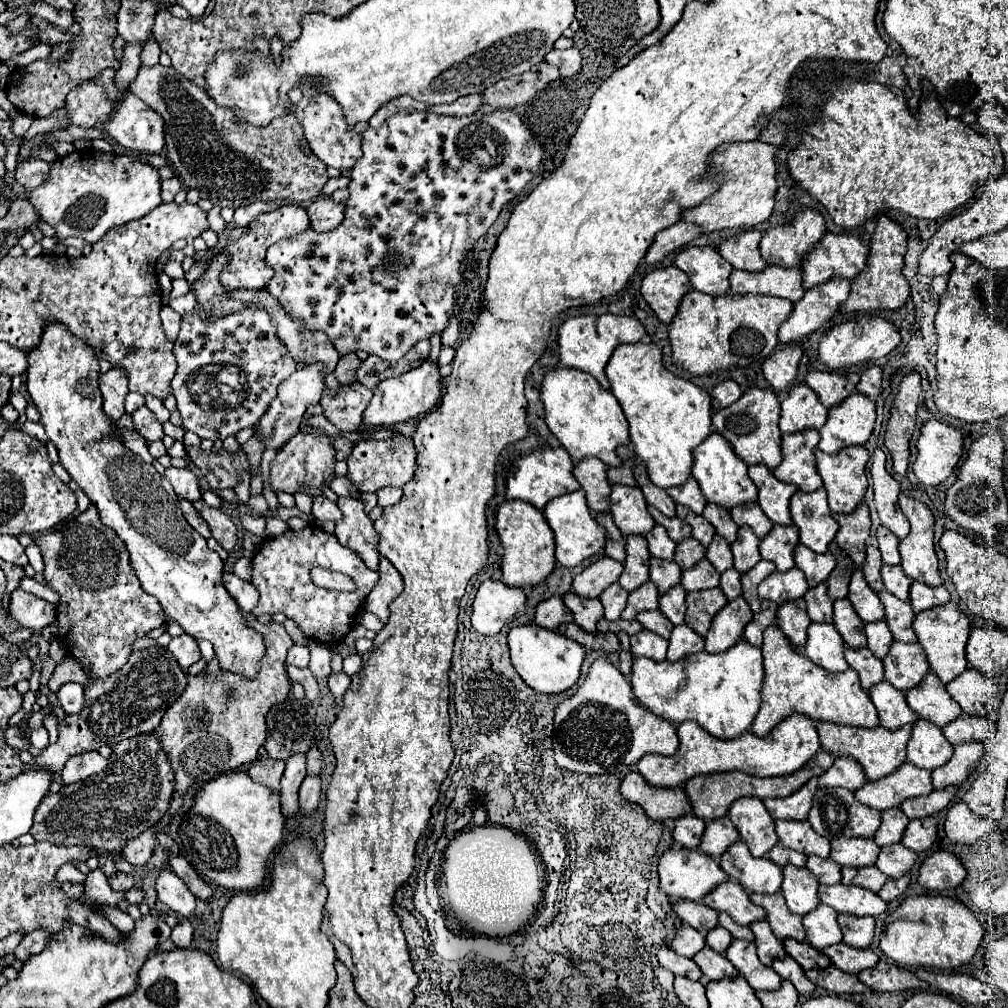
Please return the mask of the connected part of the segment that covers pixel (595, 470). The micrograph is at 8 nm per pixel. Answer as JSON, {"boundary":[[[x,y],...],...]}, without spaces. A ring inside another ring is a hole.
{"boundary":[[[594,457],[582,459],[574,467],[574,477],[580,481],[586,491],[588,507],[592,513],[608,513],[610,511],[610,491],[612,485],[608,481],[608,467]]]}

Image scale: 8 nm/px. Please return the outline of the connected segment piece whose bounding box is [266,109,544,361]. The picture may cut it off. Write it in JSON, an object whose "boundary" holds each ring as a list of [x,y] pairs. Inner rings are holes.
{"boundary":[[[398,109],[378,129],[368,127],[362,133],[362,157],[358,159],[350,175],[350,185],[348,185],[350,199],[346,203],[344,221],[340,223],[340,227],[328,233],[314,233],[312,229],[308,229],[294,239],[274,243],[266,253],[266,263],[274,269],[274,277],[270,279],[266,289],[270,293],[274,289],[276,299],[282,303],[282,309],[292,319],[300,319],[302,323],[306,323],[306,327],[310,327],[310,331],[324,331],[340,355],[366,351],[368,355],[378,355],[384,361],[396,361],[402,355],[406,355],[418,341],[430,339],[434,333],[442,333],[448,327],[450,317],[454,315],[456,287],[462,281],[462,261],[466,253],[480,237],[488,233],[488,229],[500,215],[502,207],[510,203],[536,175],[540,175],[542,161],[544,161],[544,149],[540,139],[520,121],[520,115],[516,111],[498,109],[486,115],[476,113],[470,117],[450,117],[416,109]]]}

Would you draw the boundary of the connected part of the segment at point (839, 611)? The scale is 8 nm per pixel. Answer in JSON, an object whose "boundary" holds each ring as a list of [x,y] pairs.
{"boundary":[[[838,599],[834,601],[834,627],[838,629],[840,637],[850,649],[862,649],[866,645],[866,635],[864,635],[864,623],[856,615],[854,607],[850,605],[848,599]]]}

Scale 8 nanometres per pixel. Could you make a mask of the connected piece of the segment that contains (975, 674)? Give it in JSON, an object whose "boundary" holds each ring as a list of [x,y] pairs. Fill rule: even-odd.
{"boundary":[[[966,669],[950,685],[946,685],[950,697],[960,705],[966,715],[984,717],[996,699],[996,687],[976,669]]]}

